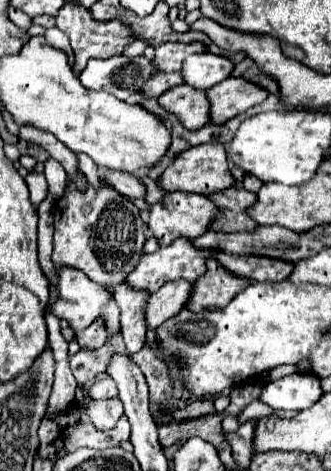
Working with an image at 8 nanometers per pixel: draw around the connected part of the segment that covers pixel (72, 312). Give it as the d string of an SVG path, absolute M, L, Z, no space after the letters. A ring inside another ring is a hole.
M59 270L59 300L53 304L53 314L67 320L73 332L81 332L95 322L109 294L103 286L91 282L81 270Z

